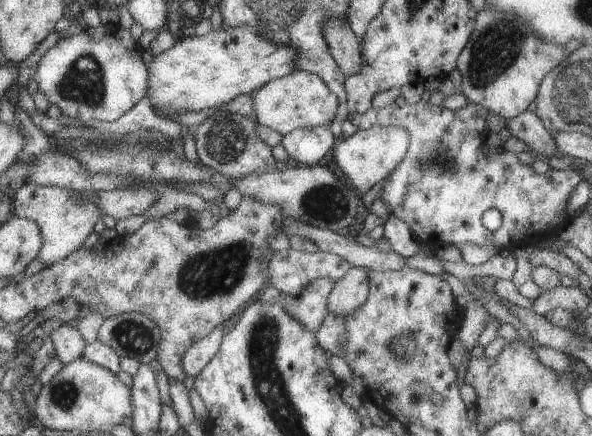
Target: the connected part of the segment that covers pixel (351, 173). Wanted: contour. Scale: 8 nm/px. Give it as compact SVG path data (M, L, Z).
M373 125L364 130L357 130L353 135L342 138L331 148L327 161L338 167L355 186L357 194L363 195L379 180L385 179L401 161L408 150L408 131L399 125Z

